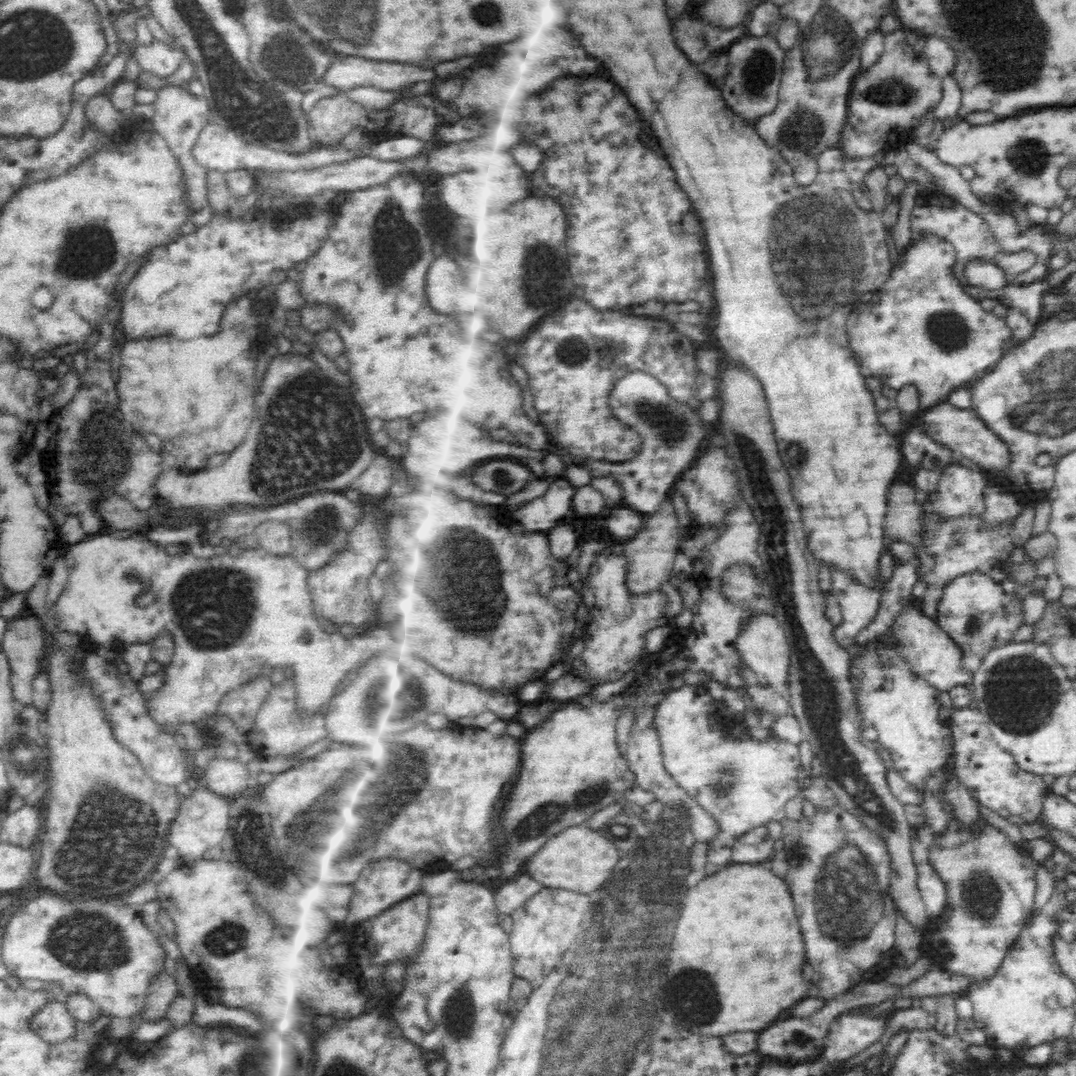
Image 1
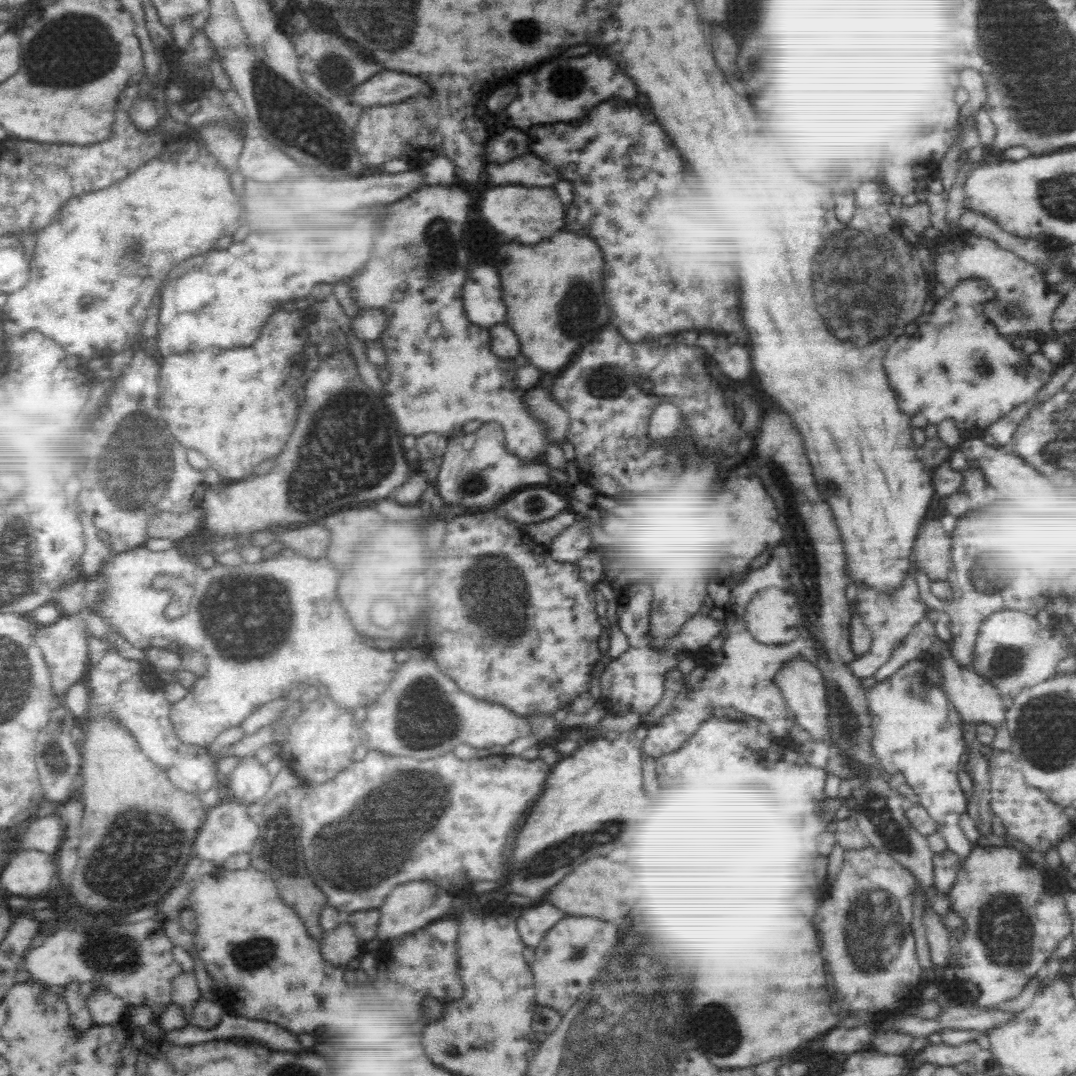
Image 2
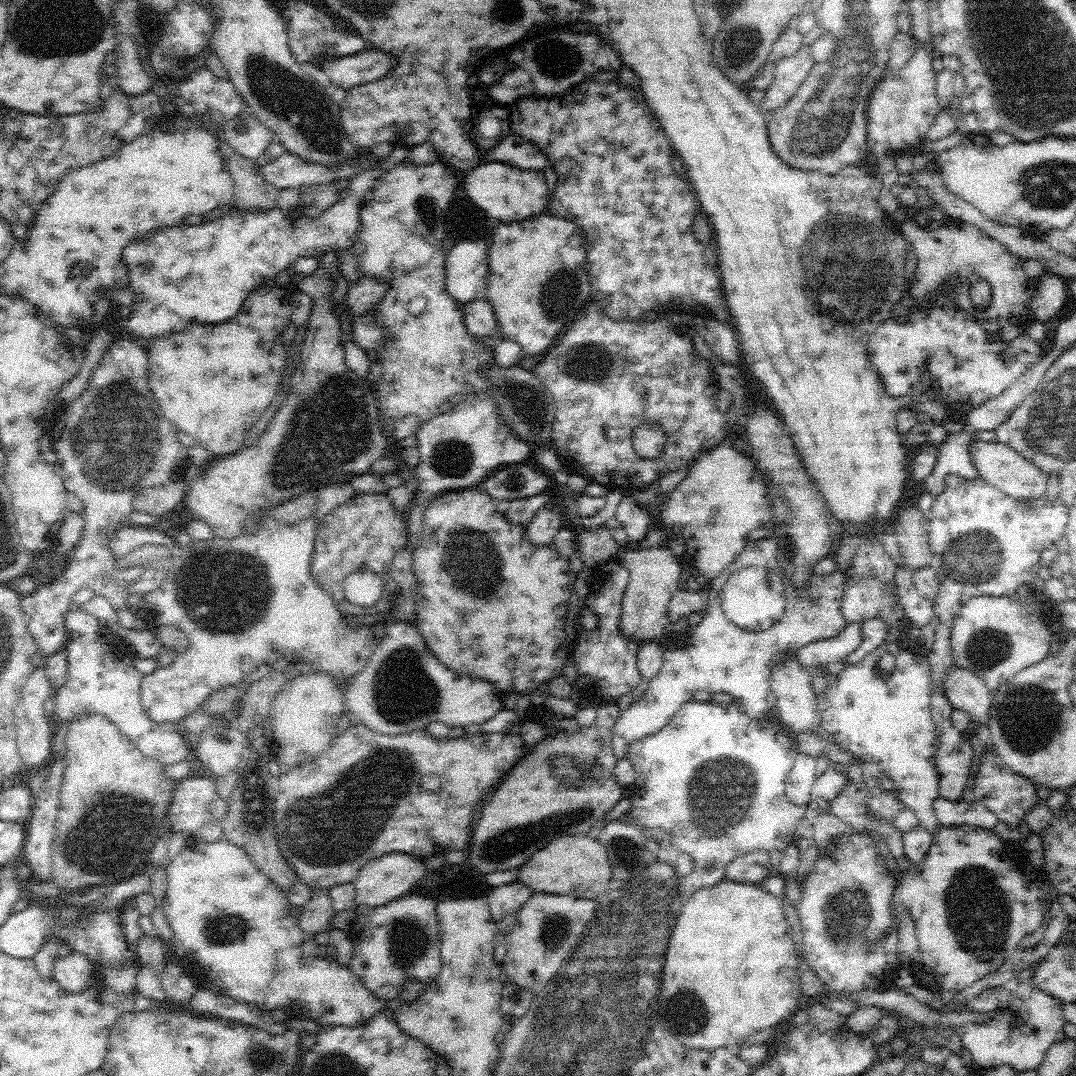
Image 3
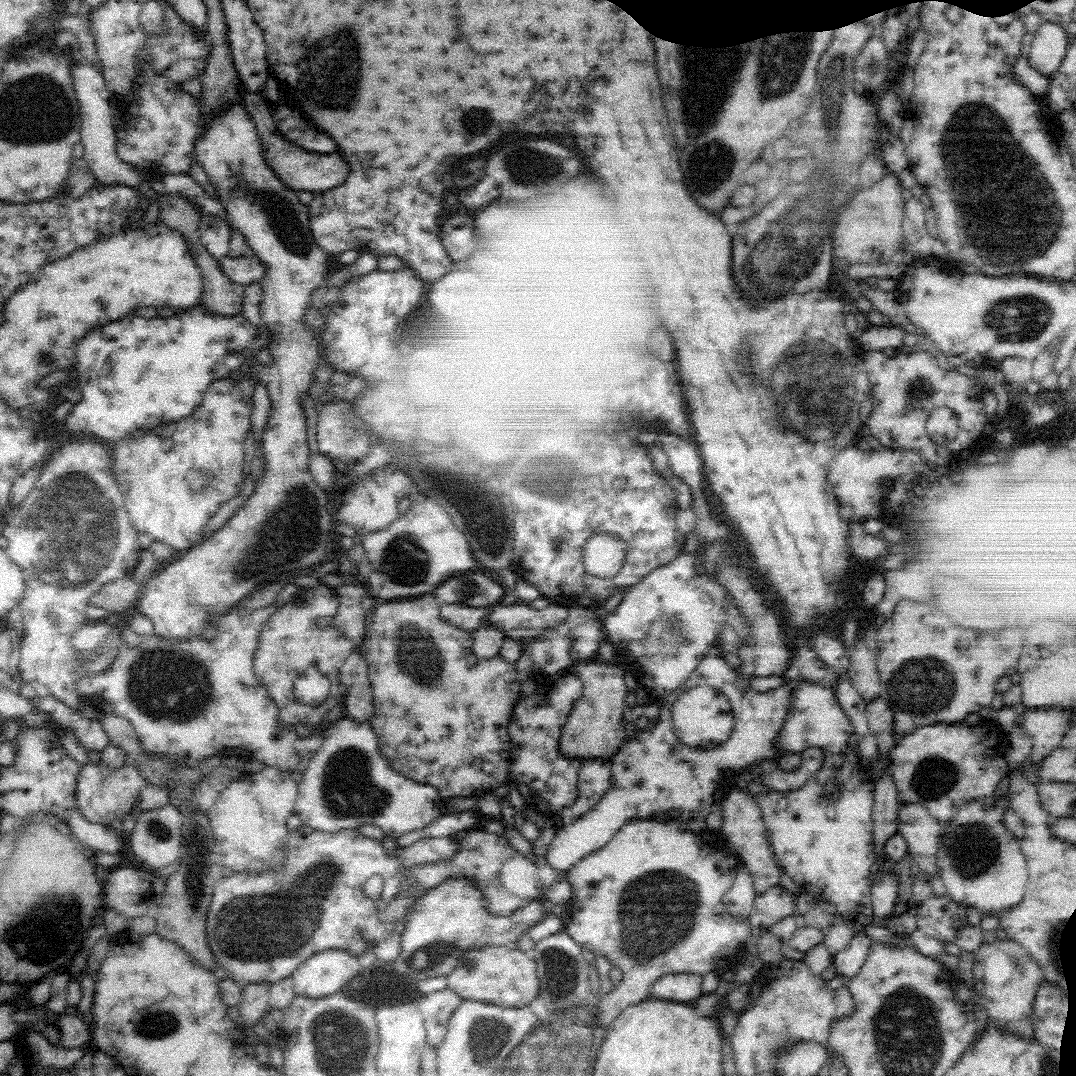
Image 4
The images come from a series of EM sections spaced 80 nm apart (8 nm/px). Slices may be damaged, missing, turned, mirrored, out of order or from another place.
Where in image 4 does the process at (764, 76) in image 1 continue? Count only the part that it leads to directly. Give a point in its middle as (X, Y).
(778, 179)

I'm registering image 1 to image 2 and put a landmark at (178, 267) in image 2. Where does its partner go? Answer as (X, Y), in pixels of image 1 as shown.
(137, 259)

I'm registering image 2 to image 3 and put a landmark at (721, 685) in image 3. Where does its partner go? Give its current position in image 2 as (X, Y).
(743, 704)

